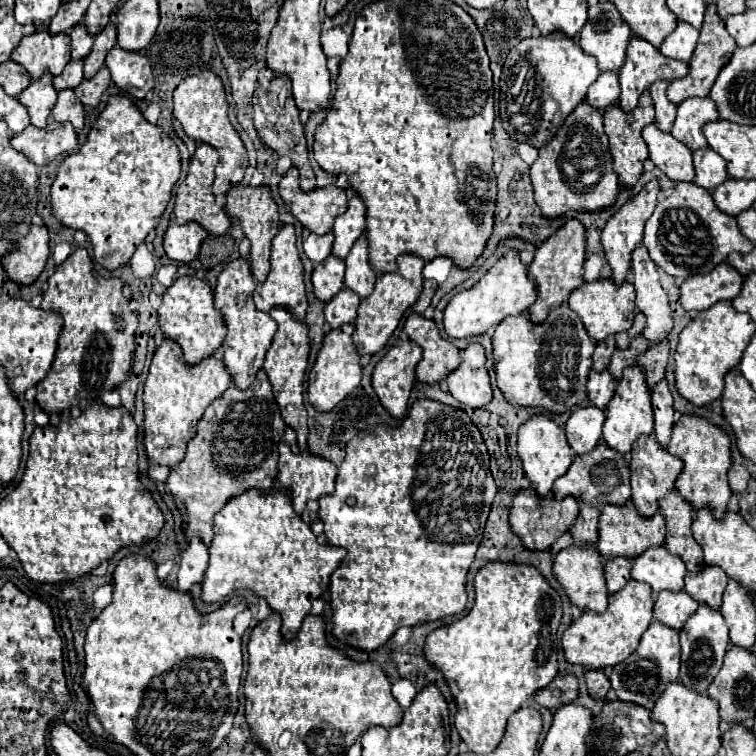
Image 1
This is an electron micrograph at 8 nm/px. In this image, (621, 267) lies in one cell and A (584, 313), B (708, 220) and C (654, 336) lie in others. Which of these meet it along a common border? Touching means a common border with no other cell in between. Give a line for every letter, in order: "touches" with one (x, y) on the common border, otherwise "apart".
A: touches (617, 285)
B: touches (648, 218)
C: touches (631, 261)

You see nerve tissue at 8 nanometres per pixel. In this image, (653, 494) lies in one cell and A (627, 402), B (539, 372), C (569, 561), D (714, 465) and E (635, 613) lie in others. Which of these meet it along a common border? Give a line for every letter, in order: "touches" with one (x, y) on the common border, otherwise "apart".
A: touches (636, 440)
B: apart
C: apart
D: touches (680, 461)
E: apart

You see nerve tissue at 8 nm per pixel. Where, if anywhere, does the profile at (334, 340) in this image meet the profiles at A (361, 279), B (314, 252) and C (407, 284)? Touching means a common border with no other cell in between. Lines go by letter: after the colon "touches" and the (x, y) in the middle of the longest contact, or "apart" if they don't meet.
A: apart
B: apart
C: touches (353, 343)

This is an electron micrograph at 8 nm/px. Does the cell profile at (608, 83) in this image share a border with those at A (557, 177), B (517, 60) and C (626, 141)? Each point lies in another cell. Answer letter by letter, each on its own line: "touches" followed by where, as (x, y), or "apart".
A: touches (592, 107)
B: touches (591, 85)
C: touches (610, 108)

